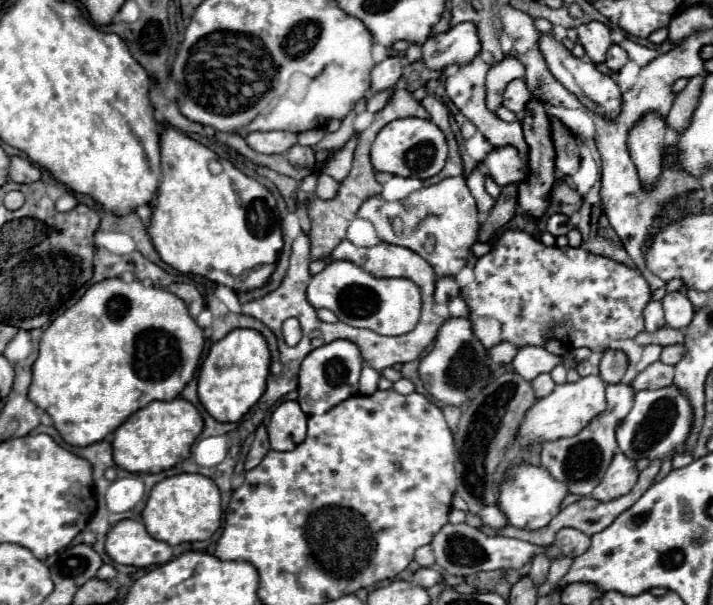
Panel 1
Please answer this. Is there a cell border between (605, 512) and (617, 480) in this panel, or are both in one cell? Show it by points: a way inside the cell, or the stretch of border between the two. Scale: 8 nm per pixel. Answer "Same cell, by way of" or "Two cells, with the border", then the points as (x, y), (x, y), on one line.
Two cells, with the border (590, 496), (603, 502), (623, 497), (634, 488), (641, 472)

